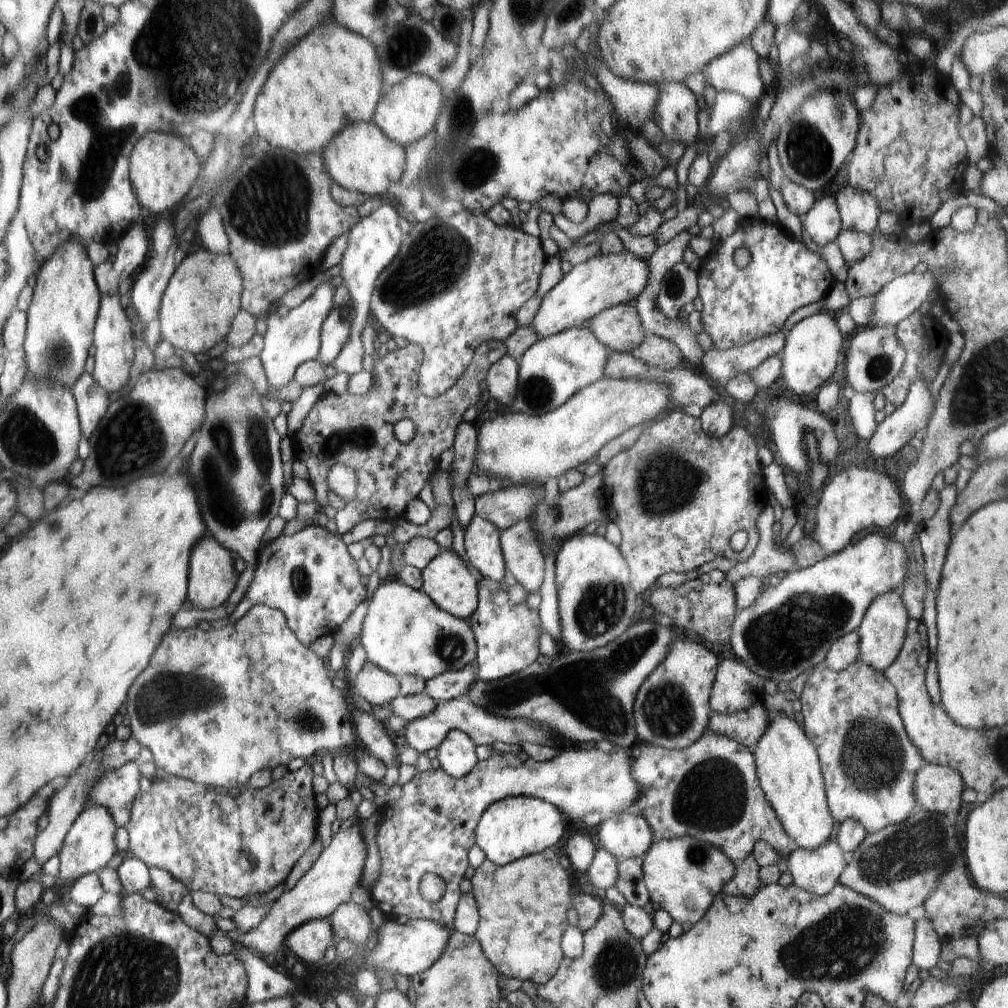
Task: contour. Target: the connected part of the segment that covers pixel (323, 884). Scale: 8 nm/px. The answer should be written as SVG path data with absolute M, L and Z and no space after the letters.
M355 815L342 822L340 830L332 836L332 842L324 848L314 866L296 882L294 888L285 890L270 908L261 924L248 934L248 946L263 959L280 954L288 934L313 919L329 918L343 903L352 901L353 888L359 885L366 859L366 844L363 839L361 819Z

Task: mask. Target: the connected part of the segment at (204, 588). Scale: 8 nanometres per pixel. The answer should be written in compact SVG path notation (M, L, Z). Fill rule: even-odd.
M212 538L200 540L192 550L190 578L188 578L188 605L194 609L219 608L234 593L234 587L240 573L235 570L231 552L224 549Z

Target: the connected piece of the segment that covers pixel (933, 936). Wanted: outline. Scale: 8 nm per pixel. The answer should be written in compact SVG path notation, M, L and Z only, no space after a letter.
M920 916L914 922L914 927L913 966L930 972L940 962L943 946L932 922L926 916Z

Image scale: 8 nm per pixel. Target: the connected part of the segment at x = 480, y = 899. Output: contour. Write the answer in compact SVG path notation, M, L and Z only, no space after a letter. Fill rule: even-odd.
M552 849L520 858L505 866L494 865L486 859L475 870L471 881L479 922L474 936L480 942L484 955L508 981L529 980L534 985L544 985L558 971L563 958L560 934L563 934L564 924L568 924L566 912L572 907L573 875L559 864L558 856Z

